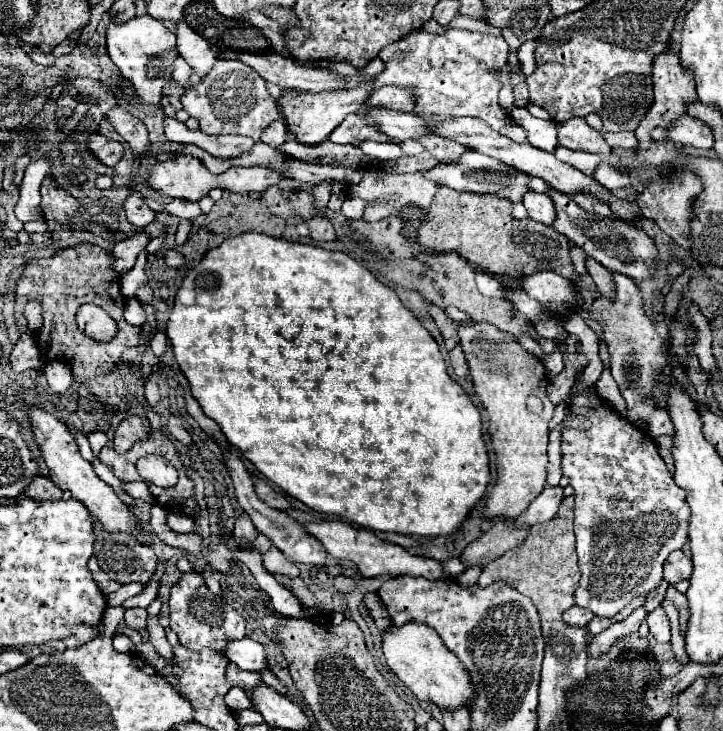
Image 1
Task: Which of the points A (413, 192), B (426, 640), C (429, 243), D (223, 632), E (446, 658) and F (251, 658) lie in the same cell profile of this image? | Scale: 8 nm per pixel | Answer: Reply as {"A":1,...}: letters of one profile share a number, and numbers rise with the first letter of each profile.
{"A":1,"B":2,"C":3,"D":4,"E":2,"F":5}

